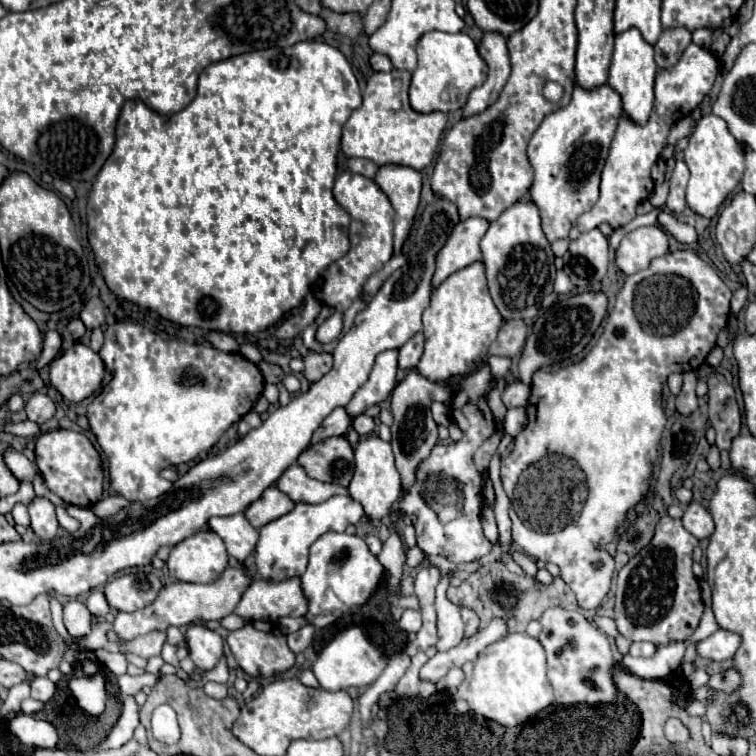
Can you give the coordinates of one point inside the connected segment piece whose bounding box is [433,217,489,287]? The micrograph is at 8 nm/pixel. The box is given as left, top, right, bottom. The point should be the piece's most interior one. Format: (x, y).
(462, 249)

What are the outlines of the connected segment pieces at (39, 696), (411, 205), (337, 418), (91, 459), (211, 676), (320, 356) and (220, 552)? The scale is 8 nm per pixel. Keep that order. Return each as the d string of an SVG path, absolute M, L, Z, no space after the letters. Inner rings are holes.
M47 677L31 681L31 697L33 699L47 703L53 697L53 693L55 693L55 685Z
M381 165L373 181L389 197L395 209L395 251L401 249L409 235L419 195L421 195L421 173L405 165Z
M337 407L335 411L331 411L331 415L329 415L329 417L321 423L321 427L315 431L311 443L323 441L323 439L333 437L333 435L345 435L349 423L351 423L351 417L347 415L345 407Z
M59 429L41 435L35 445L35 461L41 471L41 477L45 479L47 489L59 495L63 501L79 507L89 507L101 499L103 493L101 455L83 433Z
M221 657L217 667L205 673L203 681L217 681L217 683L225 683L229 677L229 667L227 667L227 657Z
M309 353L305 357L305 371L303 375L309 379L309 381L319 381L333 365L333 355L331 353Z
M201 529L171 547L169 559L165 563L169 573L179 581L211 583L227 567L229 555L215 531Z

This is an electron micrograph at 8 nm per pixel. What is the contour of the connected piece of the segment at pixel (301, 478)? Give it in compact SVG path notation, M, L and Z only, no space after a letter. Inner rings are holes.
M291 465L277 481L277 487L289 495L291 501L303 501L303 503L323 503L325 499L333 497L333 495L345 495L347 489L337 487L337 485L329 485L329 483L321 483L317 479L307 477L307 473L303 471L303 467L299 465Z

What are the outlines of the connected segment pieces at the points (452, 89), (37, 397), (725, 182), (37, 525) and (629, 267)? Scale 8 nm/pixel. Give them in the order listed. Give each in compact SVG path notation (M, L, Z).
M429 31L417 43L417 57L419 65L413 71L409 101L411 107L419 113L431 111L455 111L465 105L473 87L481 85L487 77L487 63L477 51L477 45L467 33L443 33L443 31Z
M33 393L31 399L25 403L25 413L29 421L41 425L55 415L55 403L45 393Z
M707 113L697 123L689 139L689 145L683 151L683 159L691 171L691 179L687 185L687 205L697 215L711 219L719 211L725 197L737 187L737 183L743 177L743 149L739 147L731 131L727 131L727 123L713 113Z
M37 495L29 505L29 515L31 515L31 529L43 539L43 541L51 541L57 535L59 523L55 517L55 505L47 499Z
M659 225L639 227L625 235L617 251L617 267L631 275L635 271L647 269L655 257L665 255L669 249L667 233Z

